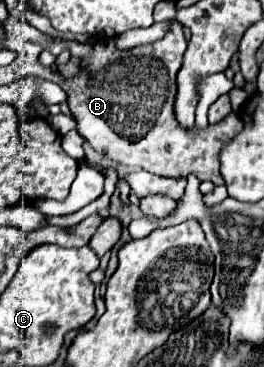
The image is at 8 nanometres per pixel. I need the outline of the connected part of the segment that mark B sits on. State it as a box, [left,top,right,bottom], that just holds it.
[64,28,244,186]

